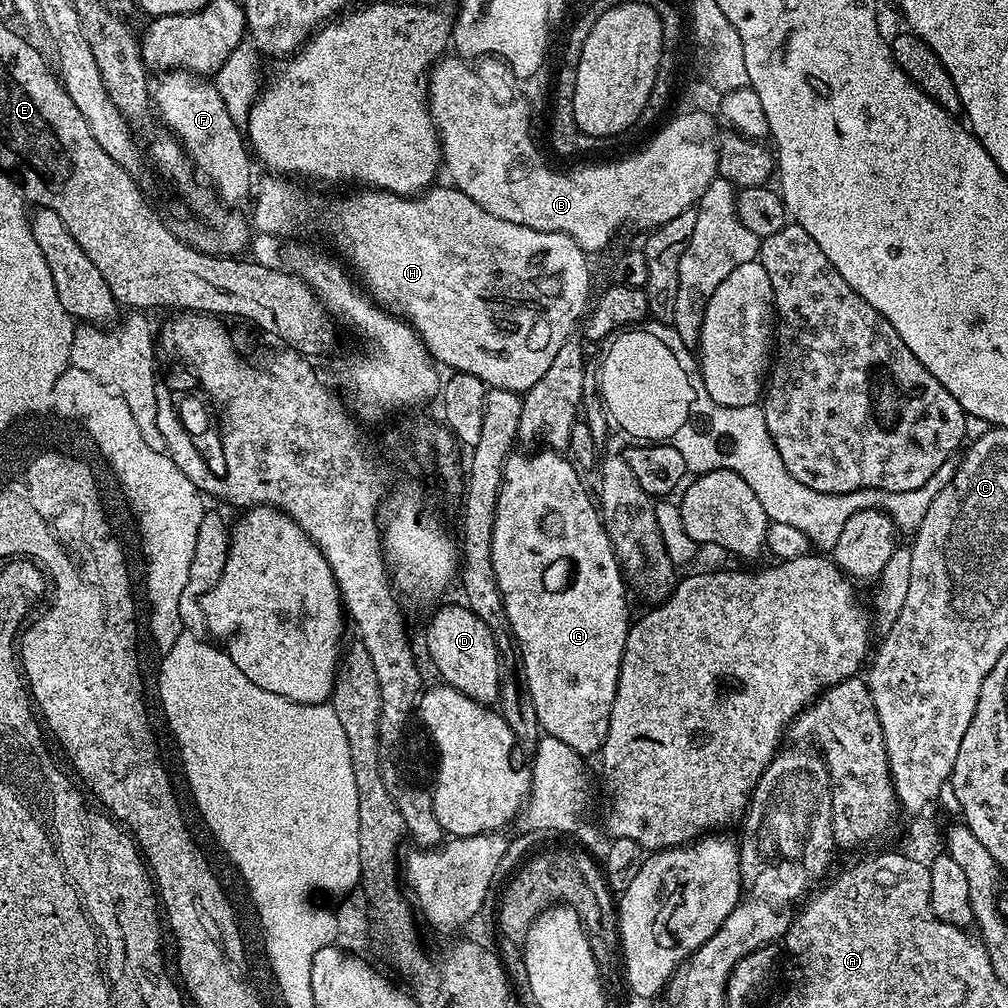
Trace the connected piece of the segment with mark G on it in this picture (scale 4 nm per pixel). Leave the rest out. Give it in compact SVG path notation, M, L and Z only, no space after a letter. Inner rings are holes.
M543 450L544 452L519 452L513 451L508 461L504 463L504 473L500 483L500 493L496 503L494 514L494 538L492 539L492 565L494 566L494 578L498 578L498 590L504 596L506 606L506 618L510 622L512 632L516 636L516 646L520 653L520 659L524 661L524 681L528 684L528 692L534 702L534 710L538 714L538 722L541 729L547 735L566 742L581 756L588 758L590 754L599 753L600 747L610 726L610 710L614 702L614 694L618 686L618 674L622 662L622 650L626 646L626 638L630 627L630 615L628 616L628 600L624 597L626 589L626 577L620 567L620 561L616 559L616 552L612 548L610 538L604 529L604 523L600 521L600 510L597 501L584 489L580 481L581 473L567 455L556 450Z

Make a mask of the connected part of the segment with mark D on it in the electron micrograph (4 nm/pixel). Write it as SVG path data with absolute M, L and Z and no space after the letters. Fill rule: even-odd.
M463 603L444 605L428 624L428 633L424 640L428 643L428 656L436 667L439 679L449 684L454 690L466 694L466 698L474 698L479 704L495 705L500 698L500 651L490 634L490 626L478 618Z

